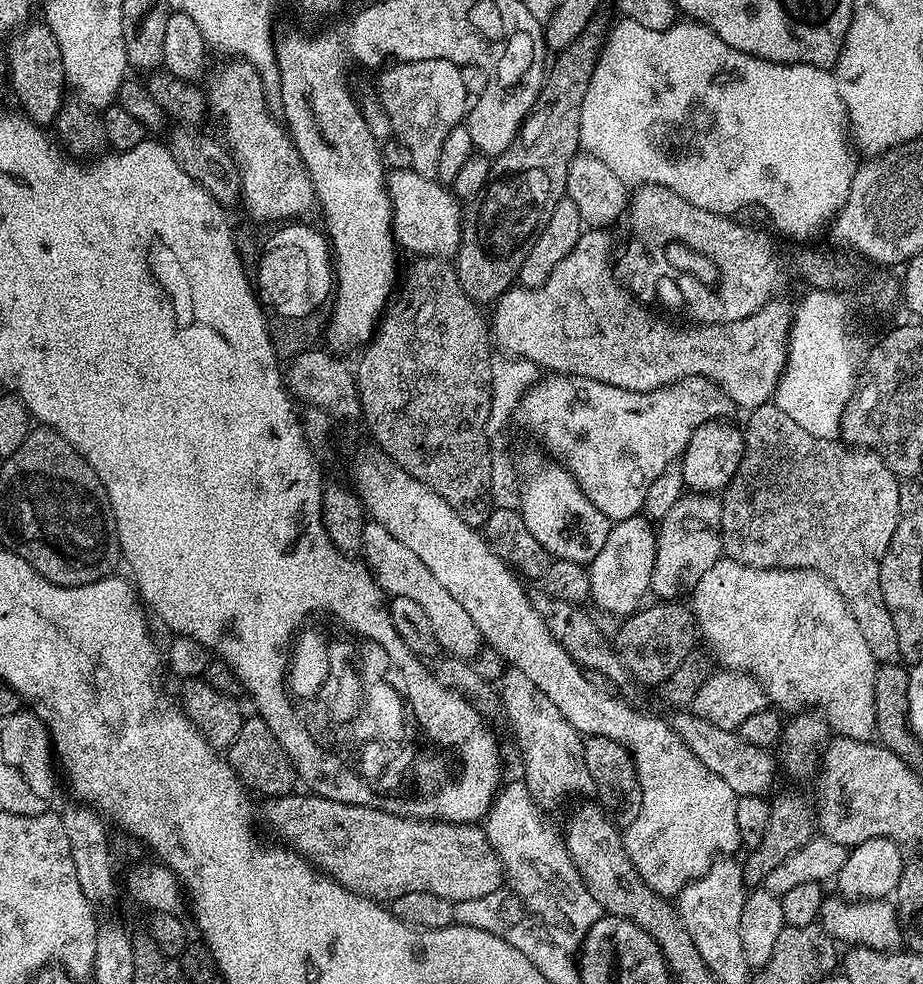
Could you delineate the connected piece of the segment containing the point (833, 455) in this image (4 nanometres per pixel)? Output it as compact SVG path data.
M775 402L751 409L747 416L748 425L743 425L742 428L744 434L742 462L734 478L719 497L722 510L720 537L724 547L723 555L727 559L751 568L809 568L810 571L826 577L838 590L841 598L848 603L850 614L854 614L854 622L858 622L858 630L862 630L862 638L866 638L866 646L870 646L870 654L874 654L877 665L897 663L900 660L898 634L894 630L894 618L890 618L890 610L884 601L880 581L880 563L888 553L888 547L894 538L894 530L900 521L900 483L897 482L896 476L889 470L885 460L874 451L853 450L839 439L814 438L814 434L802 430L802 426L798 426L798 422L794 422L794 418L790 418L790 414L785 414Z

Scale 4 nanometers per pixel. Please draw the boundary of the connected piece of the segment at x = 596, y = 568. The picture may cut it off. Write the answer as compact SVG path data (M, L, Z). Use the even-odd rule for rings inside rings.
M643 515L615 521L608 529L602 550L598 550L598 554L587 565L591 603L596 603L604 612L613 612L616 618L631 616L641 607L640 599L649 595L655 553L656 534L653 525Z

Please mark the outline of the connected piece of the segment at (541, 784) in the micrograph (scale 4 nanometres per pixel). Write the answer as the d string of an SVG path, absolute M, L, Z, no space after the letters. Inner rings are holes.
M511 666L505 667L503 670L505 672L500 676L498 696L500 692L504 712L508 715L508 724L512 727L513 734L516 735L517 746L520 747L520 760L524 763L524 773L522 773L524 785L528 787L532 797L544 810L548 810L552 800L564 800L567 796L587 797L584 795L587 792L589 795L593 791L593 787L590 770L586 770L585 737L581 736L578 730L574 730L574 726L570 726L570 722L566 722L566 718L562 718L558 706L554 706L554 702L550 702L550 698L546 698L546 694L542 694L542 690L538 690L538 686L534 686L534 682L530 682L530 678L526 678L526 674L522 674L522 670Z

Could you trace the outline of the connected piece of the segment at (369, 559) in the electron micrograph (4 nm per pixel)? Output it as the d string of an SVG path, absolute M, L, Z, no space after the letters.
M375 522L365 523L360 552L381 592L389 597L410 598L418 602L418 606L422 606L426 618L430 618L430 626L434 626L434 638L438 638L441 649L449 657L472 658L468 656L479 654L480 648L482 649L480 631L471 621L470 614L466 614L466 610L462 610L462 606L458 606L458 602L450 598L448 591L438 583L438 578L434 578L434 574L426 570L422 558L418 558L418 554L414 554L407 546L402 546L402 542L398 542L398 538L394 538L394 534L386 530L386 526Z

